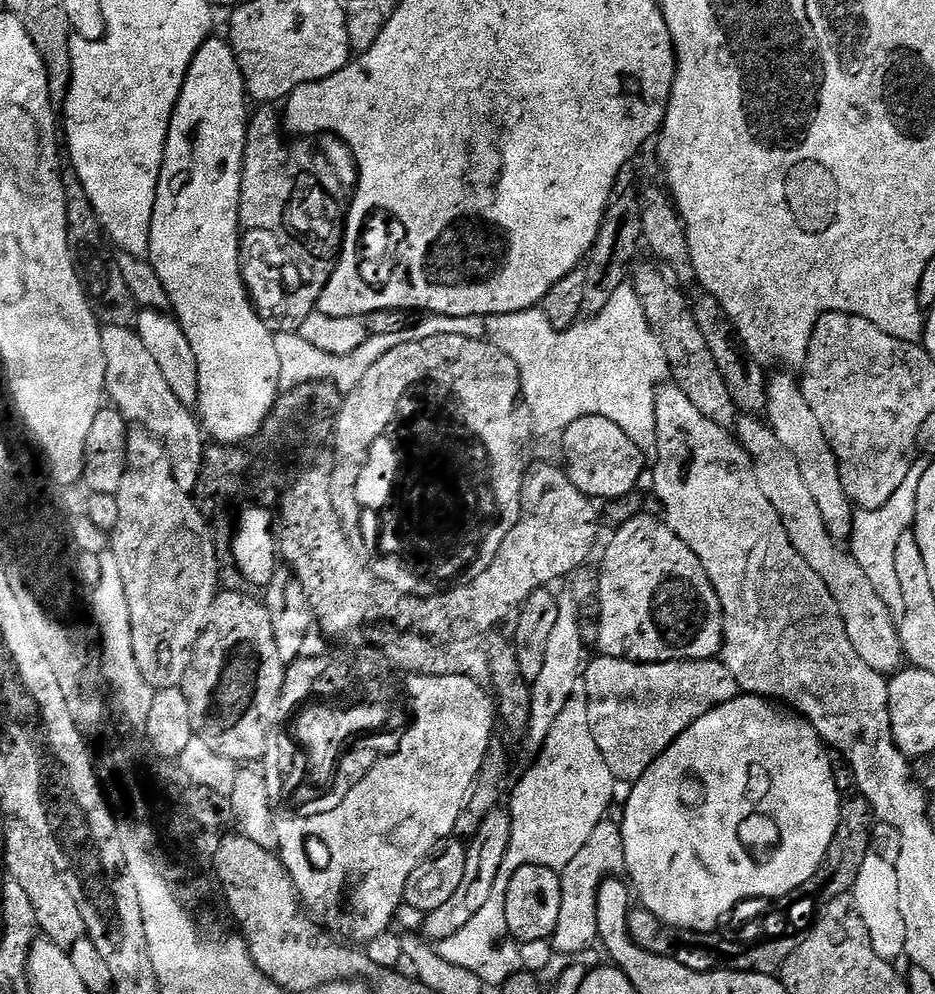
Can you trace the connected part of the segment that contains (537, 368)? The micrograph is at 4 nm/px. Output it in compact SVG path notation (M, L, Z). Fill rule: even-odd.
M626 282L610 294L606 311L589 315L566 331L558 332L546 318L543 307L527 308L521 312L498 314L486 319L487 339L495 348L514 358L518 366L520 390L524 404L530 410L532 426L537 437L563 433L570 422L578 422L583 416L610 418L638 446L645 461L655 461L656 445L656 390L669 379L668 363L664 361L662 346L646 322L642 302L631 283Z

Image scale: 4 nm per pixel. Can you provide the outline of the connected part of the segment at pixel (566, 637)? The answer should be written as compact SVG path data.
M564 594L559 597L560 613L554 625L554 630L548 639L546 646L546 658L542 665L538 678L531 681L532 705L530 706L530 726L522 743L531 754L539 753L546 742L546 734L550 734L550 726L554 726L558 714L566 706L566 702L578 691L578 685L582 680L582 669L586 664L586 645L580 629L580 615L574 606L571 596Z

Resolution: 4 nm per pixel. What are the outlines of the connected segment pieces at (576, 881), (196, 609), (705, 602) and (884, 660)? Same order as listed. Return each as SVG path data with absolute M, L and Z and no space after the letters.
M606 818L594 826L586 846L578 850L577 856L560 872L562 886L562 910L558 910L556 933L550 937L550 943L557 953L564 956L579 957L581 952L589 951L592 943L598 940L598 890L602 882L616 878L624 872L624 847L619 823Z
M139 426L129 431L126 446L126 474L122 478L122 486L116 491L115 498L118 502L118 526L110 534L110 550L114 554L114 559L118 561L118 571L122 574L122 586L126 588L126 606L130 610L130 634L134 644L134 662L138 662L138 670L142 678L152 689L174 688L183 681L188 672L192 661L192 650L198 638L204 633L204 627L208 624L208 611L212 608L212 603L216 600L220 588L220 563L215 554L214 532L212 528L208 529L208 524L204 521L203 514L200 513L199 506L201 505L189 493L184 492L182 486L178 486L178 482L174 482L170 458L160 445L160 439Z
M656 514L635 516L611 536L604 561L598 564L599 651L639 664L719 657L724 644L724 615L698 554Z
M737 415L734 435L748 452L750 462L754 466L754 478L758 478L758 486L762 486L762 494L770 498L770 506L778 510L778 518L782 518L782 526L786 526L786 534L806 558L810 570L826 582L834 602L838 602L838 610L842 614L842 622L846 626L846 634L850 642L854 642L854 650L866 666L885 674L892 674L901 667L900 633L894 617L882 598L878 598L878 590L870 586L870 578L862 574L862 566L847 551L844 552L837 540L826 530L826 522L822 522L822 514L818 510L818 502L810 494L806 482L802 478L802 470L798 470L798 461L794 454L778 442L775 430L757 416Z

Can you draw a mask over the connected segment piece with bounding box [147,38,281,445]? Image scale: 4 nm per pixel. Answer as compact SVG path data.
M210 38L200 47L198 54L194 54L194 60L190 62L190 70L182 82L181 96L177 100L176 109L173 110L172 121L168 127L168 137L164 147L162 158L162 170L158 178L158 190L154 202L154 214L150 226L150 246L147 259L152 269L162 278L162 286L166 286L166 294L172 303L171 311L176 321L182 326L186 338L190 338L190 350L194 350L194 358L198 362L198 390L200 402L198 405L198 419L203 431L215 443L222 445L242 445L252 436L259 434L261 426L272 413L280 391L280 371L278 370L278 350L274 350L274 334L262 322L262 318L256 313L252 303L252 297L248 289L244 287L244 273L240 271L240 187L242 186L242 170L244 169L244 147L248 137L248 121L250 111L250 97L244 90L242 70L236 61L236 55L227 39Z

